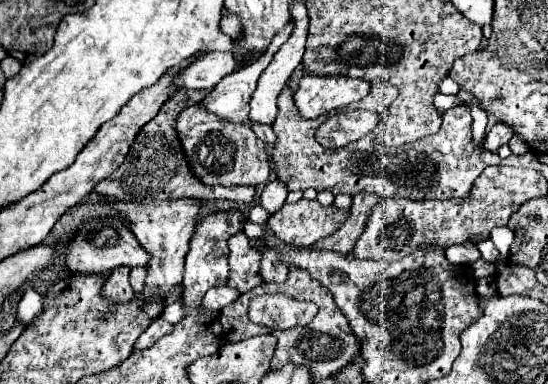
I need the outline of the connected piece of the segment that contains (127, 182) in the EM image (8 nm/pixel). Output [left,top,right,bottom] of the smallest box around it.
[94,88,256,204]

